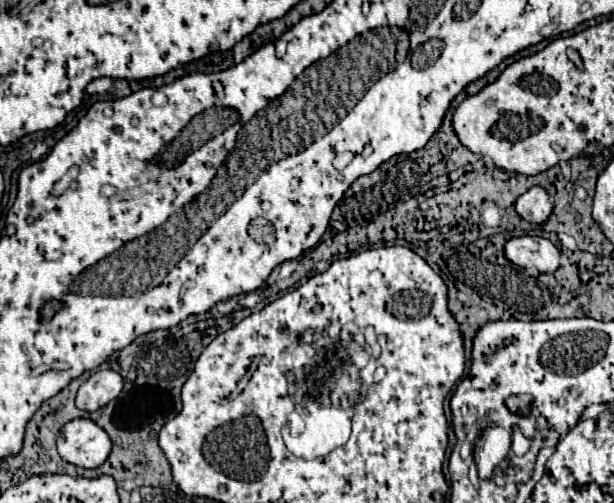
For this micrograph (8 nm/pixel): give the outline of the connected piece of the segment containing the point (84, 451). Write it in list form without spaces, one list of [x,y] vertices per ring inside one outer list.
[[[77,418],[61,428],[57,452],[65,462],[79,468],[99,468],[111,452],[111,440],[93,420]]]

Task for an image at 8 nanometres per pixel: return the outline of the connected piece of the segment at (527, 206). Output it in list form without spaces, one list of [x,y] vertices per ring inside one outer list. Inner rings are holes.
[[[533,186],[517,198],[515,210],[527,222],[545,224],[553,211],[553,203],[545,188]]]

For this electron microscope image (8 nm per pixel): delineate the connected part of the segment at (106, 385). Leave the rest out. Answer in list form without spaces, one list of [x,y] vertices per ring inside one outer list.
[[[99,370],[81,384],[75,398],[75,406],[85,412],[95,412],[107,406],[113,398],[117,398],[121,388],[123,378],[115,370]]]

